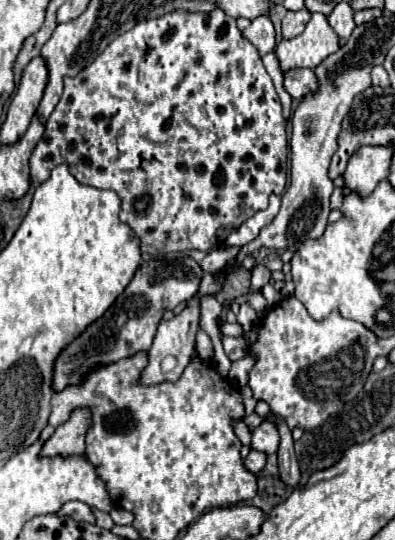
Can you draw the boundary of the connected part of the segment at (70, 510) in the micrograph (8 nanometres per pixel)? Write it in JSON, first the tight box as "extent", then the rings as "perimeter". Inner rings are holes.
{"extent":[58,503,94,523],"perimeter":[[[64,503],[64,507],[60,507],[58,515],[66,515],[72,517],[76,521],[86,521],[86,523],[94,523],[94,513],[86,503]]]}

